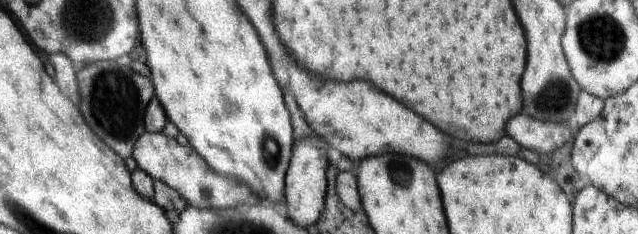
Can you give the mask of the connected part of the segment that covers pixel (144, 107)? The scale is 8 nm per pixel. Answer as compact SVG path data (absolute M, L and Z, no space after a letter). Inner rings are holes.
M114 61L86 64L77 67L77 81L80 89L80 109L88 117L88 125L104 137L104 143L110 145L123 160L132 156L136 141L147 129L147 114L151 101L156 99L154 77L144 77L130 66L118 65Z

